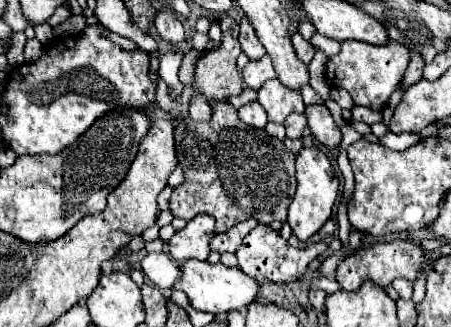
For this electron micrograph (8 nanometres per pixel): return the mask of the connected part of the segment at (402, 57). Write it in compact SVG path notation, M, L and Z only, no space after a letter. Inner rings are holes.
M350 40L342 42L342 50L328 60L326 80L332 88L346 90L352 96L354 104L380 112L386 106L390 94L400 86L408 60L410 60L408 48L402 48L402 44L390 42L386 46L370 46L366 42Z

